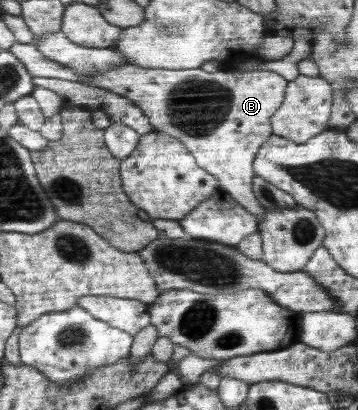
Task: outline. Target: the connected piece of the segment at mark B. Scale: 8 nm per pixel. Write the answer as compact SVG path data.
M128 64L112 67L110 71L103 73L95 73L91 75L90 83L133 100L146 112L154 129L166 132L184 144L184 147L194 156L198 166L218 179L220 189L232 195L239 205L257 221L264 217L266 210L260 205L252 190L252 179L255 175L252 162L254 162L256 151L273 134L270 118L283 103L288 85L286 79L272 71L242 72L237 68L227 68L207 73L201 68L168 70L167 68L142 68Z

